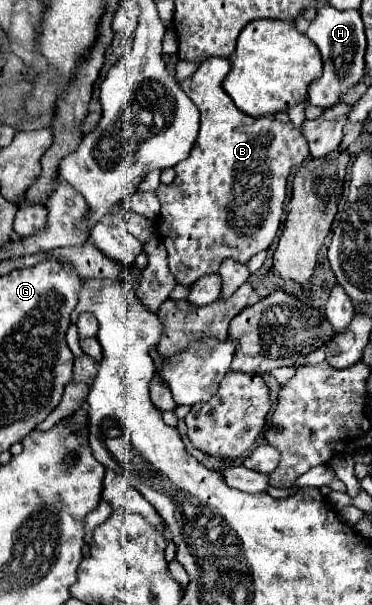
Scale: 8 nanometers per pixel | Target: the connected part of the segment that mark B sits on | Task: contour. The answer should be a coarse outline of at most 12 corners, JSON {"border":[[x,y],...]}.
{"border":[[227,58],[179,86],[197,142],[155,190],[169,272],[249,262],[281,226],[307,142],[247,118]]}

